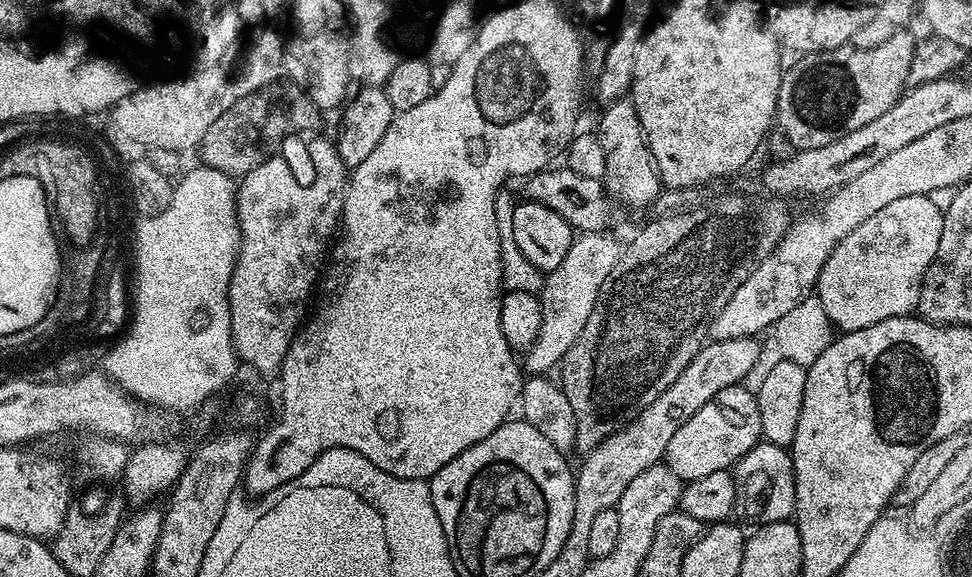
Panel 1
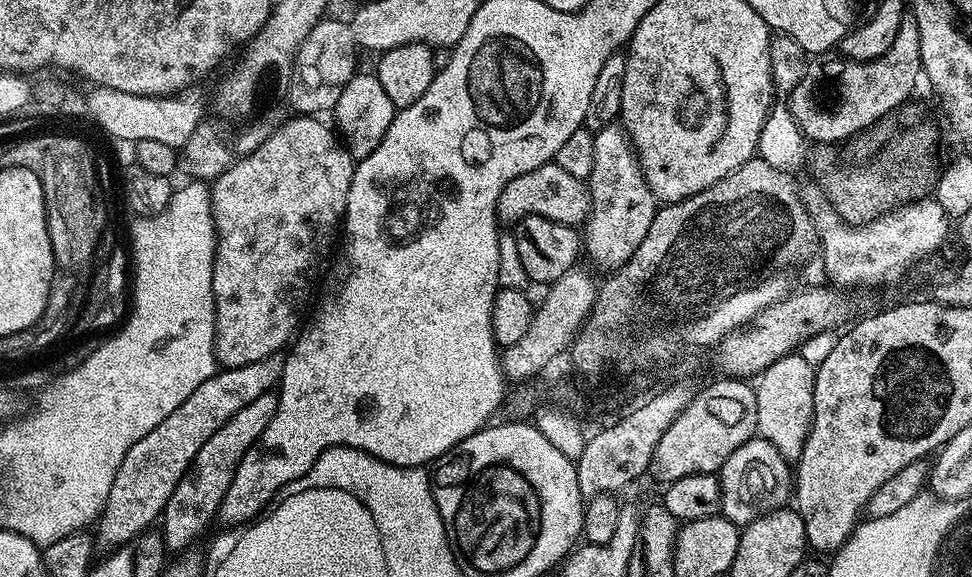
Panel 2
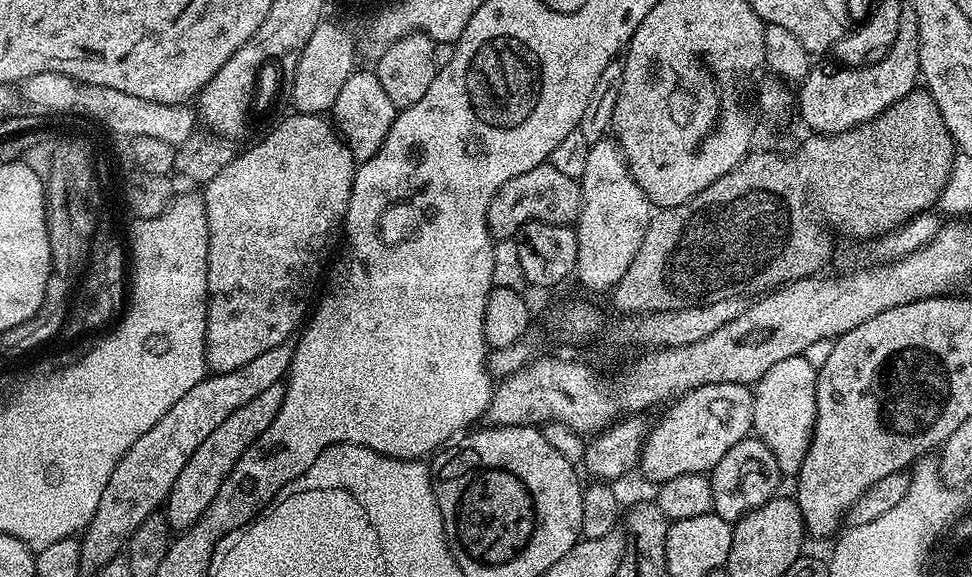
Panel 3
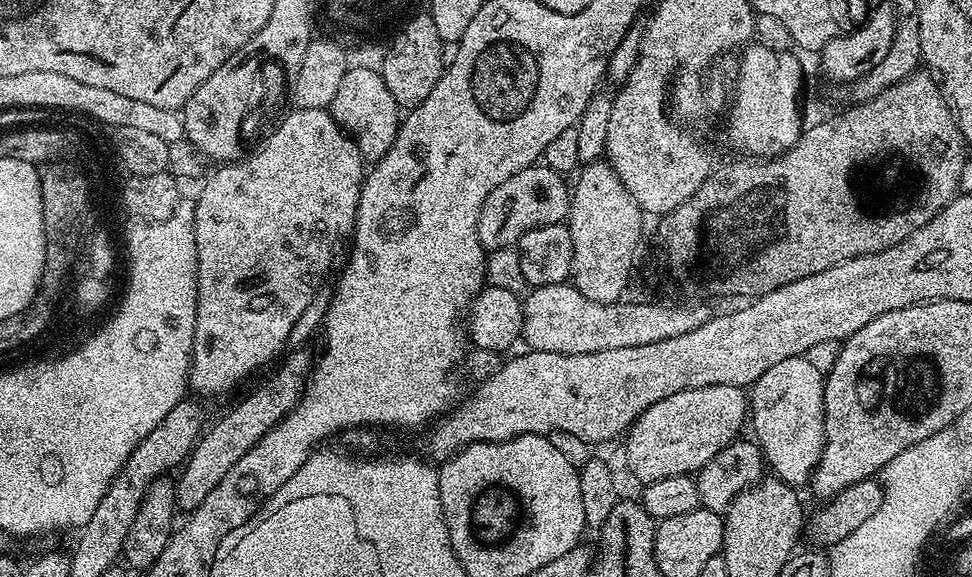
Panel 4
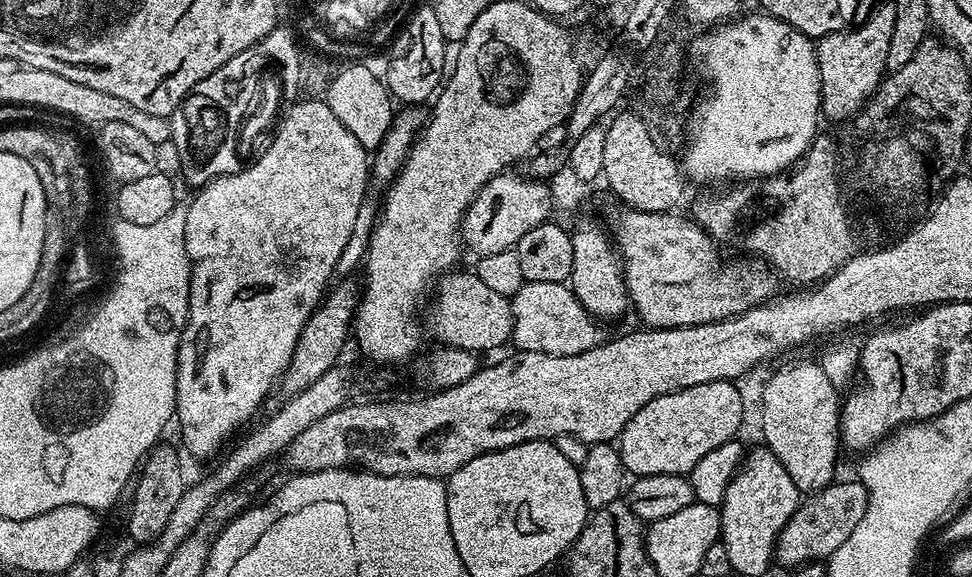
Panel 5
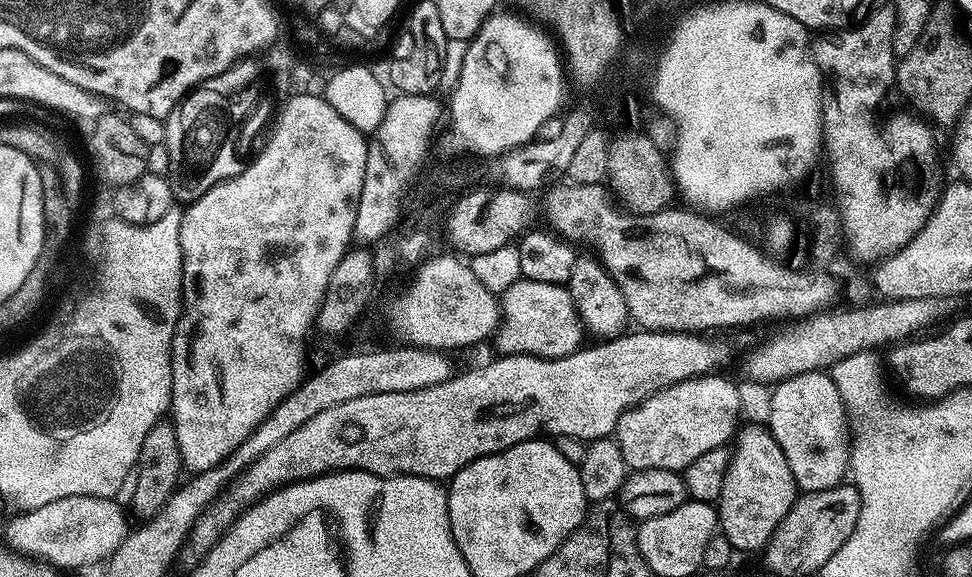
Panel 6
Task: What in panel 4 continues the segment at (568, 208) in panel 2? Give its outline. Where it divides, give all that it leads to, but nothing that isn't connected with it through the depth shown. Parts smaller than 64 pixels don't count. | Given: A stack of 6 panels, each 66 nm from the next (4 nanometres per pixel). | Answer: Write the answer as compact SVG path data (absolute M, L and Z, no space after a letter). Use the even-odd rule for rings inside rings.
M537 162L531 168L518 170L502 186L494 186L482 202L480 211L480 245L488 252L499 248L511 248L526 234L526 230L534 230L538 226L562 224L568 218L570 203L570 184L565 177L549 168L544 162Z

